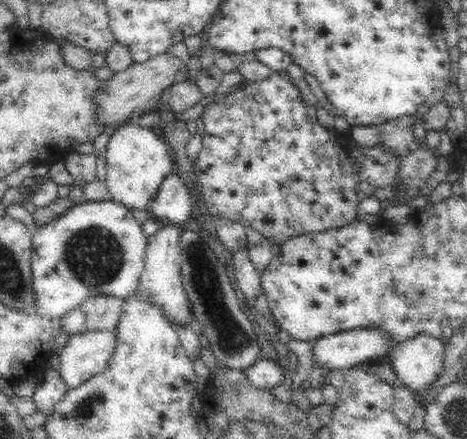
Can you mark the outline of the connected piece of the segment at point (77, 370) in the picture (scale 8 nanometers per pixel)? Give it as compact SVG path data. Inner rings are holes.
M114 327L99 330L84 330L74 332L60 351L60 375L63 375L68 389L76 387L89 377L102 373L107 369L108 363L116 351L118 343L118 328Z

